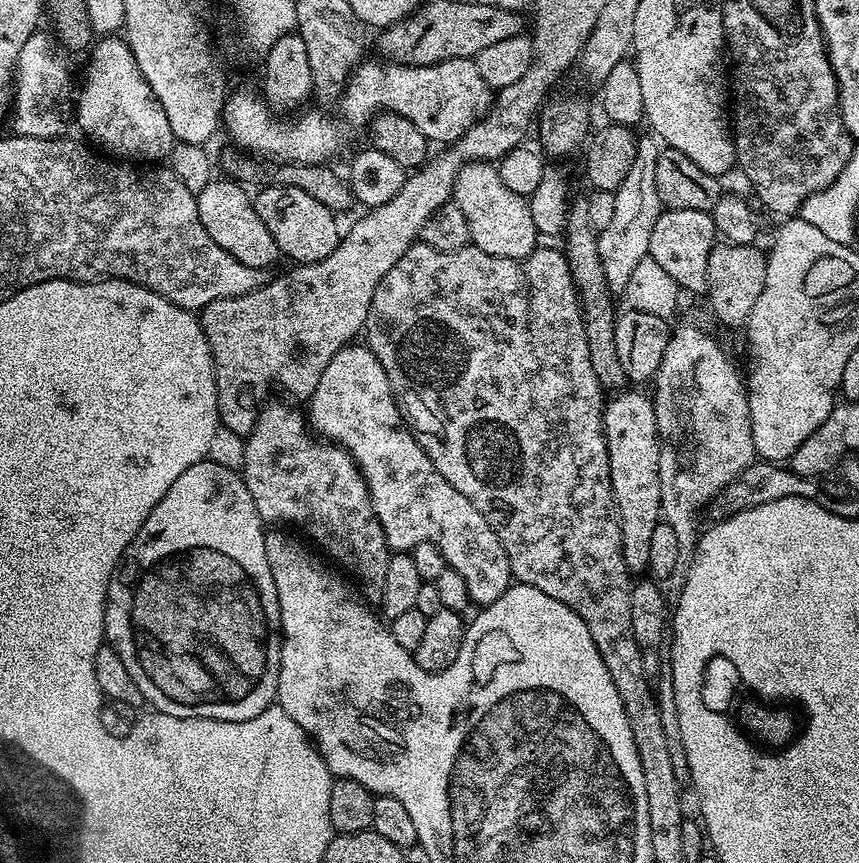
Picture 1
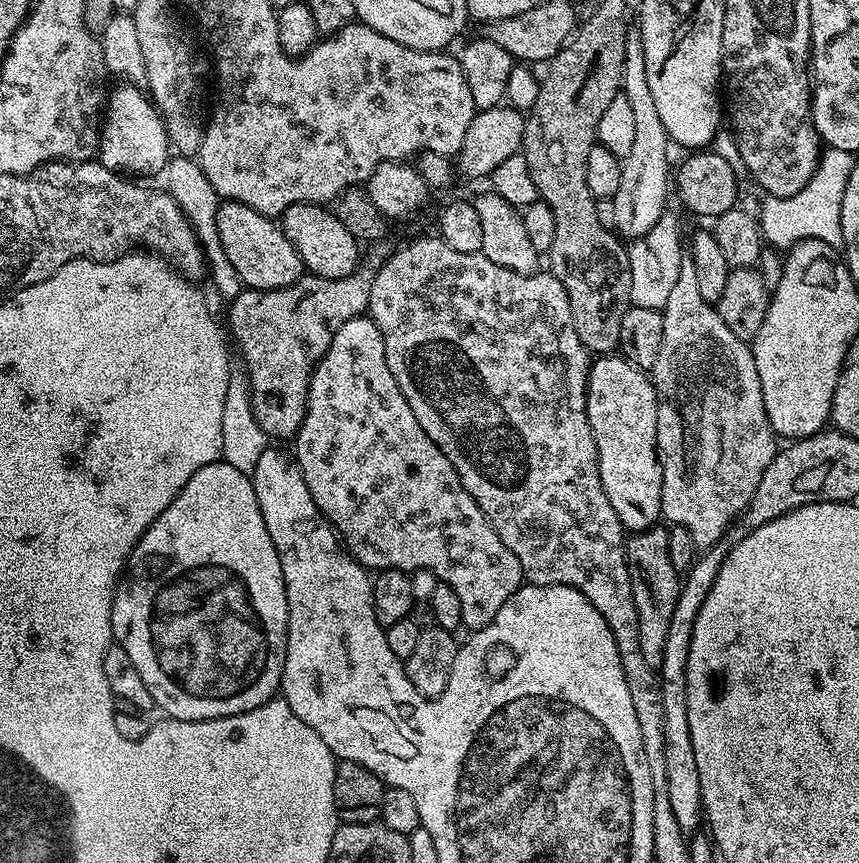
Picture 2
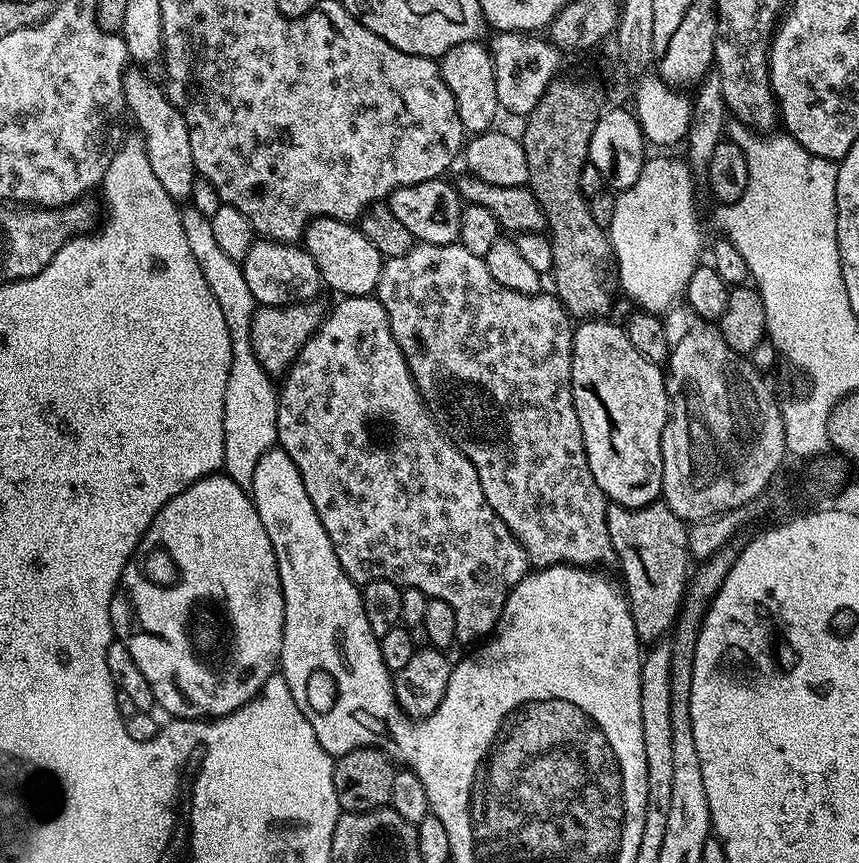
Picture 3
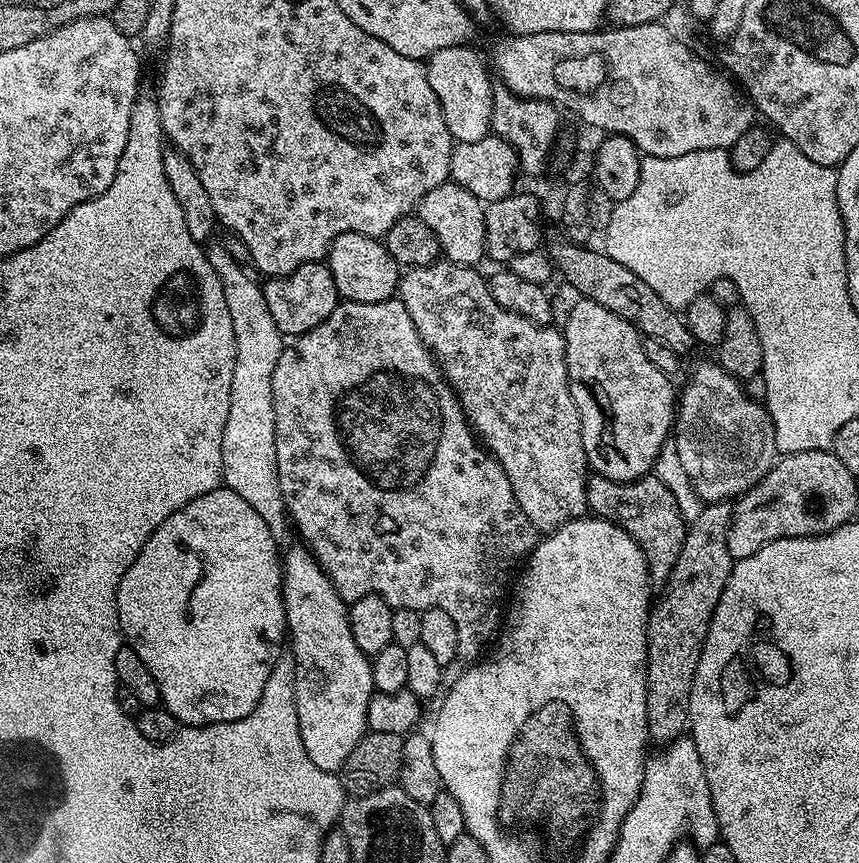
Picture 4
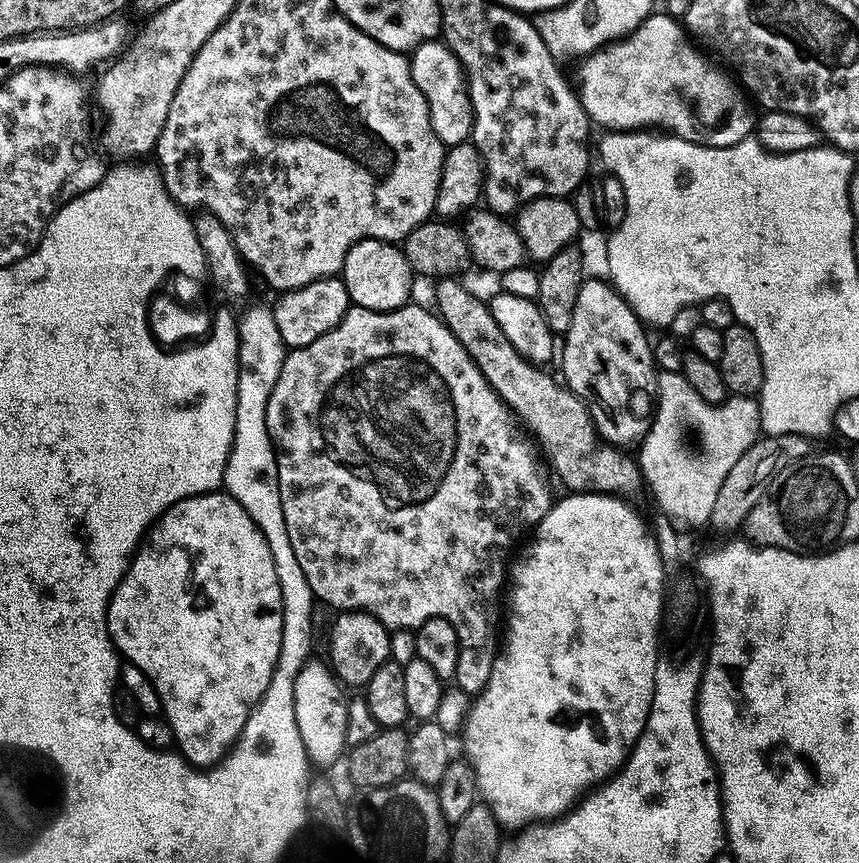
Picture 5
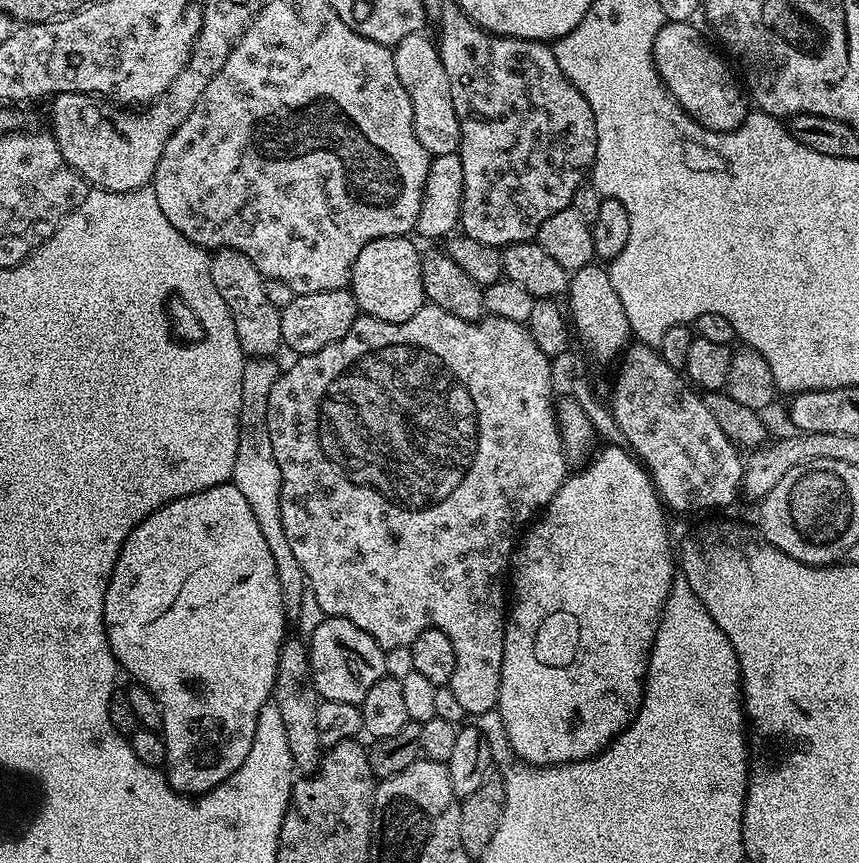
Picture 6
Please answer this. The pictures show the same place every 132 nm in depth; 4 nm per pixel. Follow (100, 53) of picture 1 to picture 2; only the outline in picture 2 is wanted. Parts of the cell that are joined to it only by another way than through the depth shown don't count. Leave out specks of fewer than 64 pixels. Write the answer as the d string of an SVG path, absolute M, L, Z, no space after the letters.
M127 82L113 87L104 109L104 119L100 129L100 151L98 162L106 170L127 174L132 178L163 173L170 159L168 131L164 118L145 91Z

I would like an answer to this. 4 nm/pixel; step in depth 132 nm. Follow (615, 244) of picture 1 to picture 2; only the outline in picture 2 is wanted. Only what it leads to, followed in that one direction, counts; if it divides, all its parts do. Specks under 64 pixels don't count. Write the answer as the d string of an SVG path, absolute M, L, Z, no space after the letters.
M636 26L629 27L626 34L622 94L630 102L630 110L634 113L634 143L630 145L630 154L622 158L622 182L612 201L615 231L625 241L631 242L646 235L660 221L666 212L664 203L668 200L668 192L670 196L670 167L666 162L666 142L669 138L646 78L646 54L642 50L642 34Z

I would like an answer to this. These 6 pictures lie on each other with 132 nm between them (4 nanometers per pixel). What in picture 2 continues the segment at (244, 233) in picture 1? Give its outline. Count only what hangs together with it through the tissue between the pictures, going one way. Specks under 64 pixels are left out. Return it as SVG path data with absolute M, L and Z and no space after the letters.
M224 200L218 210L218 238L222 238L222 250L230 258L234 270L238 270L240 283L244 288L278 290L290 286L305 275L306 269L298 250L290 246L290 238L280 229L273 217L258 214L242 202Z

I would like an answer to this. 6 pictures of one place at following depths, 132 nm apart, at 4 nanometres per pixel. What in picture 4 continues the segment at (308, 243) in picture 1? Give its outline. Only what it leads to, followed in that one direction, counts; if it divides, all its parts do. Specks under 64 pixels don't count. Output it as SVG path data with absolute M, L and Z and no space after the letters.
M357 232L338 234L330 246L326 263L330 274L334 274L336 291L344 300L382 302L397 295L402 275L401 265L397 264L377 237Z

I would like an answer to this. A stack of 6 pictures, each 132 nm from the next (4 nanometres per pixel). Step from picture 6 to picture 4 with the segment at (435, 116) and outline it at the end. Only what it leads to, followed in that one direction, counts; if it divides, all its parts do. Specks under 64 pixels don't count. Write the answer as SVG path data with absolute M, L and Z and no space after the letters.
M468 44L446 46L446 50L438 50L428 57L426 67L430 86L442 106L442 118L446 118L446 130L450 130L453 141L461 144L486 138L492 132L494 76L485 57L483 60Z

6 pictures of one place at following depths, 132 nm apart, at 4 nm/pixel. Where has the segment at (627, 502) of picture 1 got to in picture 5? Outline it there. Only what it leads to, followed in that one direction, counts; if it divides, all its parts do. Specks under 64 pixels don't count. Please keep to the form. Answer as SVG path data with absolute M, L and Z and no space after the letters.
M585 279L582 290L578 290L578 302L574 302L574 318L570 322L570 330L562 336L562 351L559 353L560 368L564 371L562 380L588 408L592 425L600 439L621 450L639 445L650 430L653 418L658 369L654 359L654 344L651 339L648 341L647 334L645 325L641 324L631 306L607 279Z

